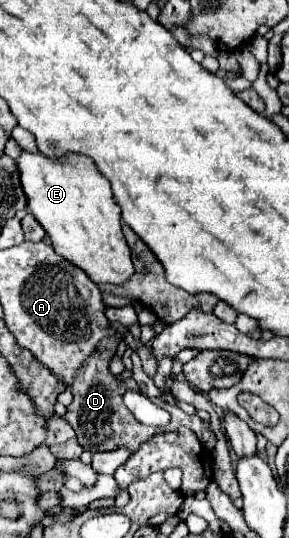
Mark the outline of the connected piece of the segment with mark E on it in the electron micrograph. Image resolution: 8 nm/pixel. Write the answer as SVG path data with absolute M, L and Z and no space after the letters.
M22 151L18 169L28 197L28 209L50 235L58 255L86 271L96 285L122 285L134 275L132 253L122 233L120 205L112 195L110 181L96 171L90 159L80 155L46 159L40 153Z

